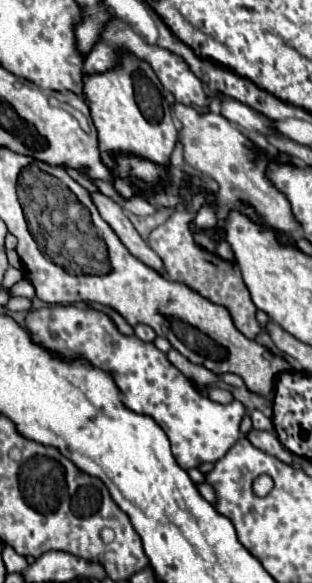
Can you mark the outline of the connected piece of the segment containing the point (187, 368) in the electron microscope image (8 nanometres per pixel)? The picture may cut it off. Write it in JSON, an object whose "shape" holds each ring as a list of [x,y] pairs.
{"shape":[[[170,349],[170,351],[168,351],[168,357],[170,357],[170,363],[172,363],[174,367],[178,367],[186,377],[190,377],[198,387],[208,387],[208,385],[212,385],[212,383],[216,383],[216,381],[220,379],[216,373],[208,371],[206,367],[194,365],[192,361],[188,361],[188,359],[186,359],[180,351],[176,351],[176,349]]]}

